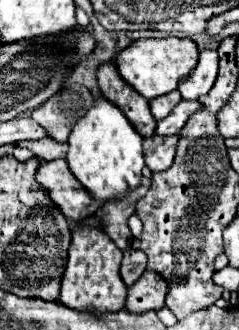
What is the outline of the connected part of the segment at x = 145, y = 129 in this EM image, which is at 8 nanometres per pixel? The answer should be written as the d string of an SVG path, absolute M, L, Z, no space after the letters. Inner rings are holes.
M107 62L97 72L103 98L115 104L143 138L153 136L157 122L149 112L149 102L143 100L143 96L139 96L127 82L123 82L113 66L113 62Z

